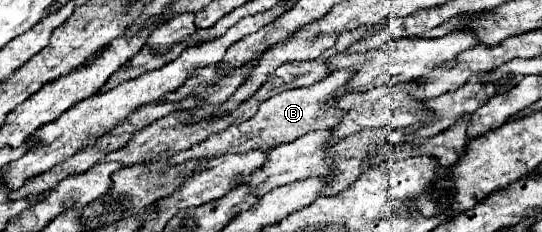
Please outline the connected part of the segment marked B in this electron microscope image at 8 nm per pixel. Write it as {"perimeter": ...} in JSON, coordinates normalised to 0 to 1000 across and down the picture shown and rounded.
{"perimeter":[[[633,293],[633,302],[618,302],[611,310],[600,345],[566,371],[566,379],[544,379],[544,388],[530,388],[518,397],[496,431],[489,431],[474,491],[463,500],[459,517],[445,526],[445,534],[430,534],[423,552],[415,552],[411,569],[389,578],[382,603],[334,647],[327,664],[315,672],[315,707],[330,707],[352,681],[397,681],[408,672],[411,655],[456,655],[463,638],[507,638],[522,612],[537,612],[574,560],[600,560],[600,552],[614,552],[618,534],[625,534],[633,517],[633,474],[625,474],[618,457],[618,440],[625,431],[622,397],[651,336],[655,293]]]}

